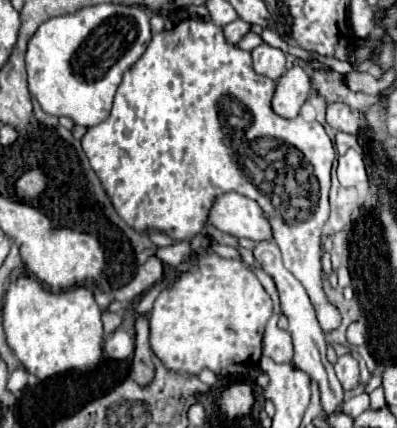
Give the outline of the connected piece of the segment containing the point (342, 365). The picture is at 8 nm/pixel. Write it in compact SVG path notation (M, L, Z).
M352 354L340 356L334 370L336 370L336 376L338 376L342 388L346 388L346 390L352 390L360 380L358 378L358 360Z

